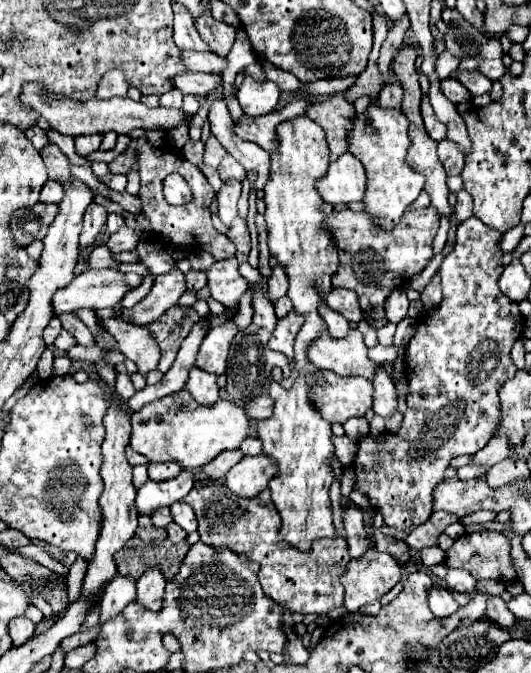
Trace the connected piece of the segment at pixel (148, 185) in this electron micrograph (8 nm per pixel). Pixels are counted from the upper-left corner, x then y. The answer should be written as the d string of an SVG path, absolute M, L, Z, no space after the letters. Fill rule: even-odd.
M138 138L138 140L130 140L128 148L108 164L112 174L128 174L132 170L132 154L136 154L136 162L138 162L138 174L140 174L140 192L138 198L142 202L142 216L150 222L150 228L154 234L158 234L166 244L170 246L178 246L178 248L188 248L188 250L206 250L214 256L214 260L226 260L232 258L236 252L236 246L232 244L232 240L226 234L220 234L214 230L212 226L212 218L210 218L210 204L216 198L214 188L208 184L208 180L204 178L204 174L190 164L188 160L180 158L174 152L166 152L160 150L156 146L152 146L148 142L148 138ZM178 172L192 190L192 200L182 204L182 206L172 206L164 200L162 196L162 182L168 174Z

